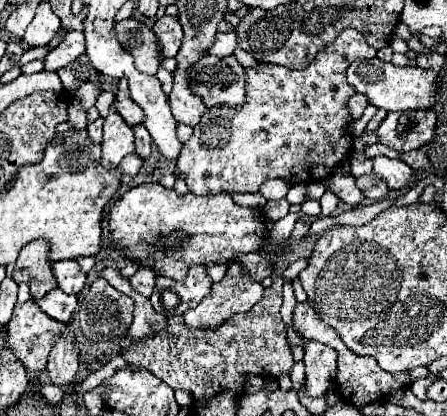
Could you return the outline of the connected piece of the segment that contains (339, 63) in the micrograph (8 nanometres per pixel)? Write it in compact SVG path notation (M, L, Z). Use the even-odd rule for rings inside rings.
M345 29L339 37L321 51L307 69L287 69L281 65L259 63L259 67L245 69L247 97L243 107L213 107L207 109L195 127L191 139L183 143L183 151L177 159L177 169L185 175L185 183L195 195L211 195L219 191L257 193L261 183L271 177L281 177L293 183L321 181L335 165L349 157L351 135L347 131L349 113L347 99L355 90L346 81L349 63L357 57L375 57L375 49L369 47L365 37L355 29Z

